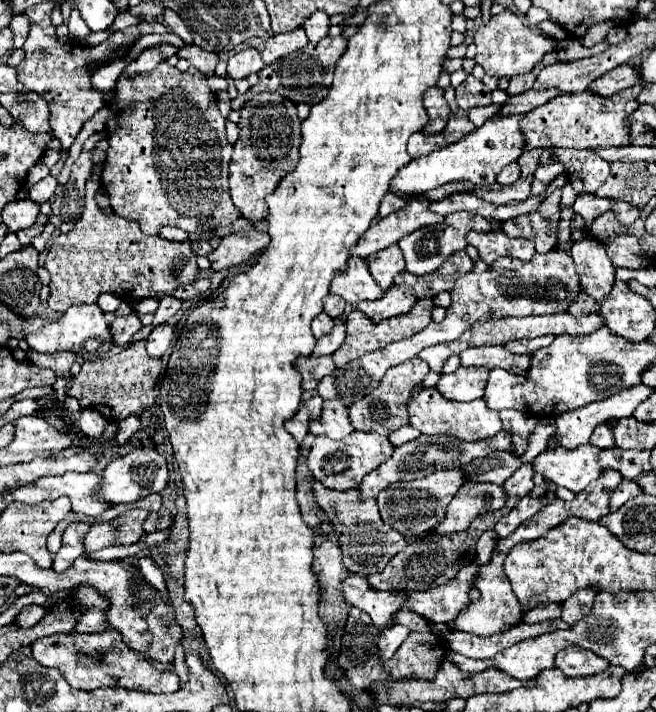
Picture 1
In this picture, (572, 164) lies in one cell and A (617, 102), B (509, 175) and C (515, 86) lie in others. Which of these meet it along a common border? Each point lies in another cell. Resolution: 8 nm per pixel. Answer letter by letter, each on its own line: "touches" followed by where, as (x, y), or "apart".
A: touches (568, 147)
B: apart
C: apart

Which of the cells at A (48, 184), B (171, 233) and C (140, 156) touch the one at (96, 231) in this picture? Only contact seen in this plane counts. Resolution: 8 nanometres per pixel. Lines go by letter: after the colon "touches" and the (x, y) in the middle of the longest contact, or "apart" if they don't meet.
A: apart
B: touches (173, 240)
C: touches (137, 223)

